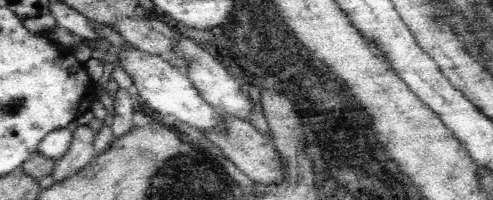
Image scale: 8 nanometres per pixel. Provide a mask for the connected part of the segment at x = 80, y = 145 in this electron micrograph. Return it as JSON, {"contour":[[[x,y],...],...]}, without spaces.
{"contour":[[[75,125],[73,128],[72,145],[66,159],[62,159],[62,163],[55,165],[52,175],[54,184],[64,183],[74,178],[76,173],[86,169],[90,163],[95,159],[93,141],[95,134],[87,126]]]}

